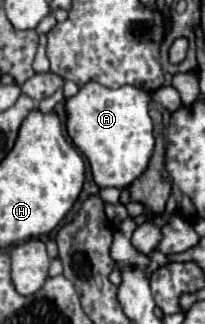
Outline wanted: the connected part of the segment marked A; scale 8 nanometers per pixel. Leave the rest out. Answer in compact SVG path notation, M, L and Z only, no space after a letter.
M99 82L85 84L77 96L67 98L67 132L73 144L85 154L93 180L99 188L127 188L143 170L147 170L153 148L153 122L149 116L151 94L137 86L111 90Z

